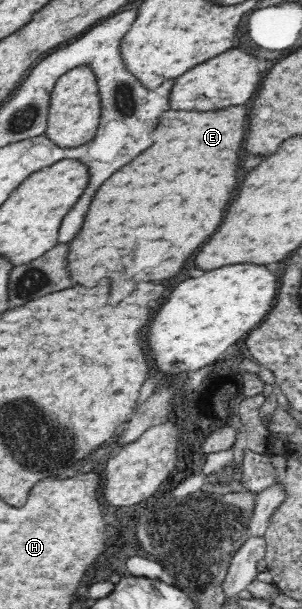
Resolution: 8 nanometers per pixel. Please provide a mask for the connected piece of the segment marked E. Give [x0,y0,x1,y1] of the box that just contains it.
[66,106,246,286]

